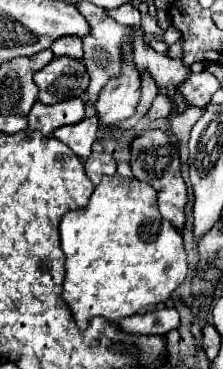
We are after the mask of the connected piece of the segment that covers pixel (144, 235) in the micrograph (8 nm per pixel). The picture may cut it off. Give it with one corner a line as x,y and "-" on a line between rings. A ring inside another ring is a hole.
105,176
91,194
85,208
67,212
59,224
61,248
65,252
65,282
63,300
69,306
77,326
85,330
95,316
103,316
111,322
119,322
125,316
137,314
137,310
165,302
171,292
187,276
187,254
183,250
183,238
169,220
163,220
157,208
155,190
137,178

